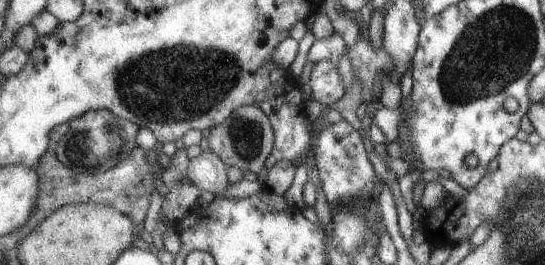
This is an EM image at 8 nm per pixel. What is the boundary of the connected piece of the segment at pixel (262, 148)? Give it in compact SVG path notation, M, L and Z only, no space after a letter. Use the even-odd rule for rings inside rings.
M255 105L240 106L235 109L221 124L205 133L208 139L209 151L215 153L226 167L236 167L242 172L257 174L264 167L264 160L268 157L273 146L273 131L269 118Z

